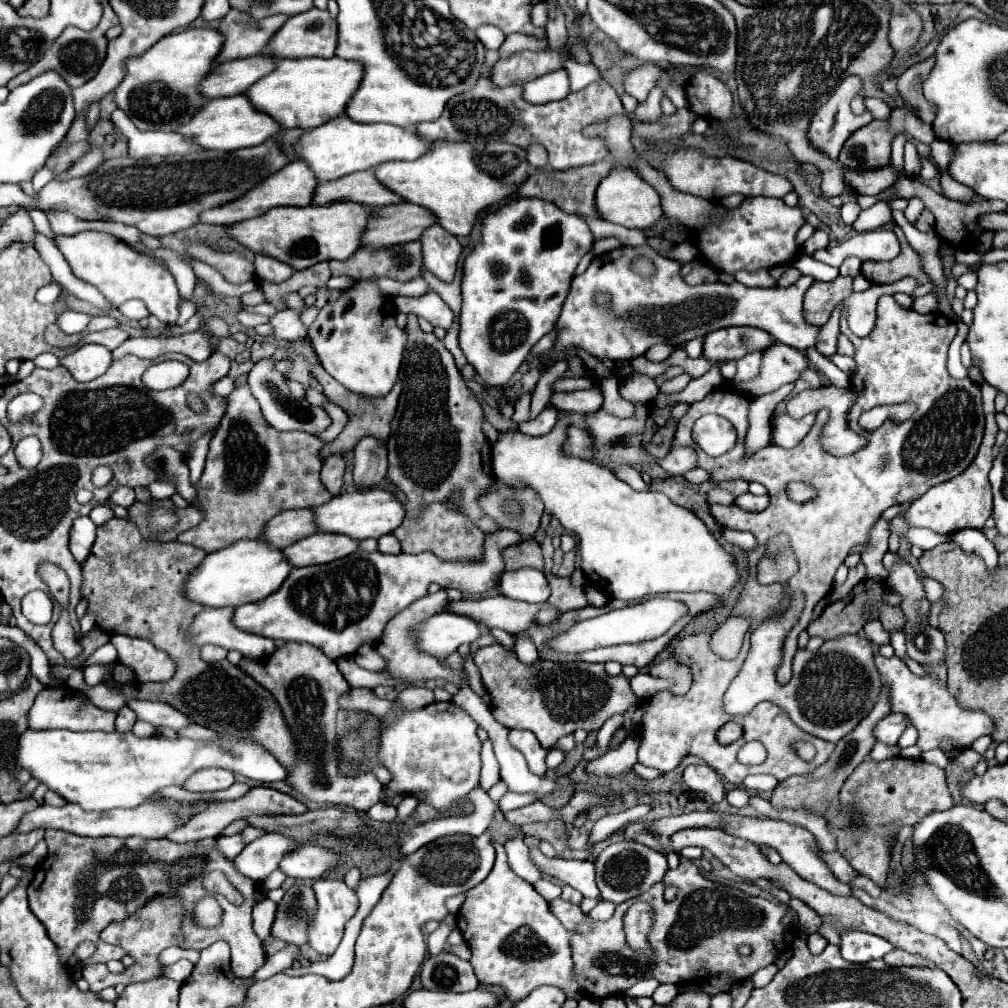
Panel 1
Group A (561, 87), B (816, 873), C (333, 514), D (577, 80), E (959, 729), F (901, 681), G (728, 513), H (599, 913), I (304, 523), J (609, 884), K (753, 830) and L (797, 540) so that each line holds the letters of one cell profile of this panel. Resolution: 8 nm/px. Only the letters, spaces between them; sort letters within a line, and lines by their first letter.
A
B K
C
D
E F
G L
H
I
J

